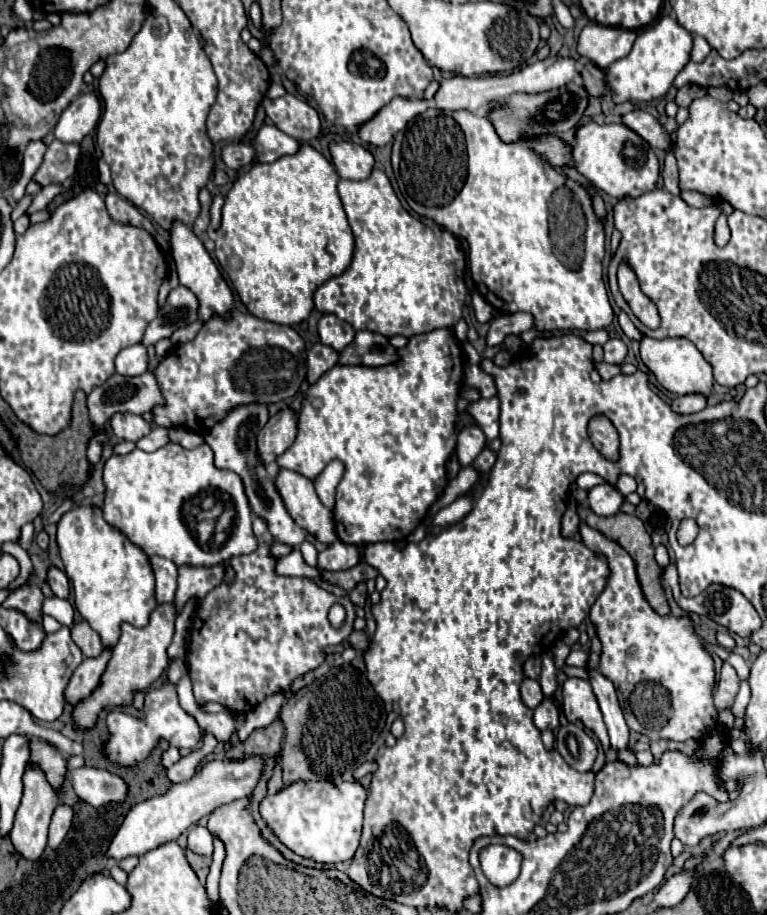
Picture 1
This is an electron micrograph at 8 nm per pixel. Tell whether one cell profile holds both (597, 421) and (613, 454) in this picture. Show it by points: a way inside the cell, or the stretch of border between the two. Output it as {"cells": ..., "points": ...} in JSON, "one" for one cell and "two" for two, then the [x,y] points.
{"cells":"one","points":[[612,446]]}

